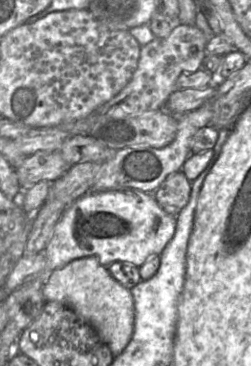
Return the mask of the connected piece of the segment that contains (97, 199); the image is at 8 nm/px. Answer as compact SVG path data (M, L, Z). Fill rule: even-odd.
M137 189L89 191L68 205L56 223L53 235L45 248L45 273L43 271L43 275L34 280L42 280L45 285L53 271L73 260L84 257L96 257L104 266L108 266L112 262L124 261L140 267L152 256L162 253L175 233L176 217L164 211L152 193Z

